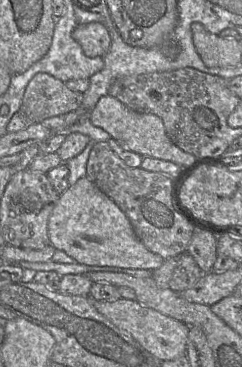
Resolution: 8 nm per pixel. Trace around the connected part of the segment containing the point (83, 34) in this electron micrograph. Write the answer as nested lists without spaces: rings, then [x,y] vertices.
[[[102,23],[78,24],[72,36],[89,58],[104,57],[110,50],[110,32]]]

